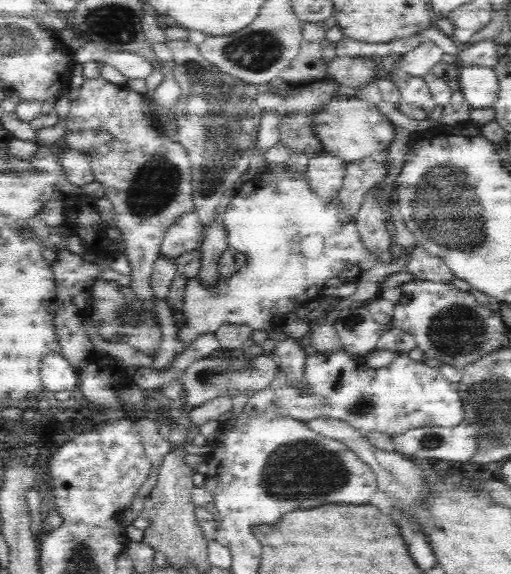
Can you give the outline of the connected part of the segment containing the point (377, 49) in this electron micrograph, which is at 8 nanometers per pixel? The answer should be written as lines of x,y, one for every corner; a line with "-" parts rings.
406,37
406,39
396,39
390,43
364,43
364,41
352,41
346,39
346,47
338,47
336,43
336,55
348,55
348,57
382,57
388,59
392,53
394,55
406,55
408,51
418,49
422,43
428,43
426,37

